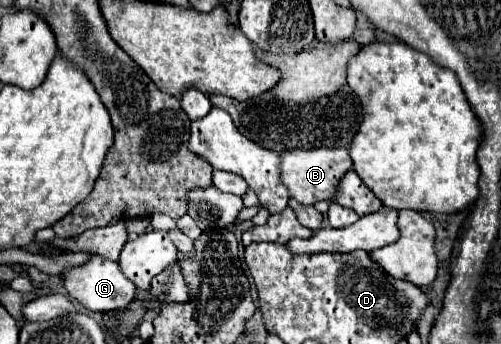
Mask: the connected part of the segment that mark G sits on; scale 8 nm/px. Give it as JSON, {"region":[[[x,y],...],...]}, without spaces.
{"region":[[[93,256],[81,268],[65,270],[63,278],[65,278],[65,290],[71,294],[71,298],[75,298],[77,302],[81,302],[85,308],[93,312],[109,312],[109,310],[123,308],[133,300],[135,290],[137,290],[135,284],[125,274],[121,274],[119,264],[103,256]]]}

